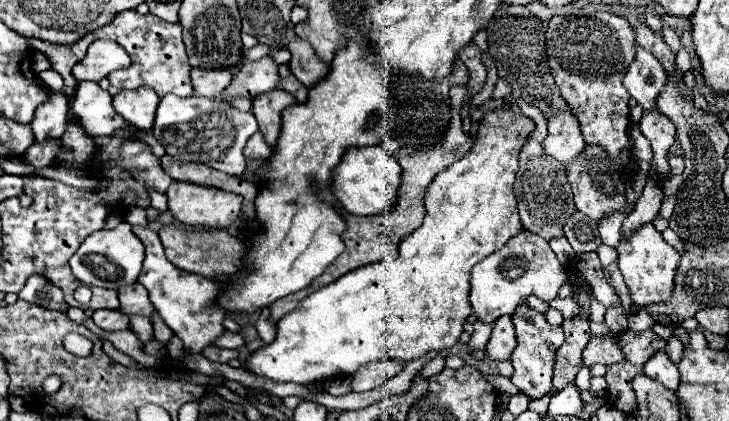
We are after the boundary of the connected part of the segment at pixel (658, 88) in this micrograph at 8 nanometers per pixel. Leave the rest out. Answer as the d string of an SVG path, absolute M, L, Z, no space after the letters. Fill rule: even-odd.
M635 46L635 52L635 60L627 68L623 86L643 110L657 110L659 92L663 92L667 84L665 68L651 52L643 50L641 46Z

